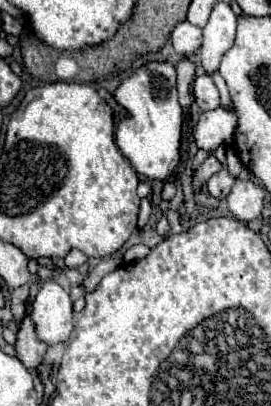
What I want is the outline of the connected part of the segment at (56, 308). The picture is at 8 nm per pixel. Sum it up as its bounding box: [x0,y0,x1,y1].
[28,282,74,346]

